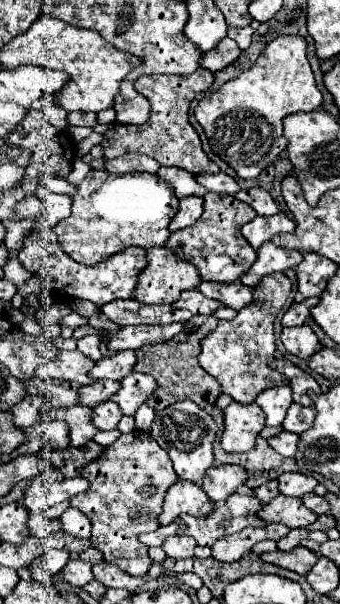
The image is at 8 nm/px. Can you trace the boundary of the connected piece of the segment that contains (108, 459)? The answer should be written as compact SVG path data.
M141 430L121 434L103 456L83 468L83 476L89 480L89 490L75 496L71 506L81 510L93 524L91 544L103 552L105 562L119 566L131 576L147 574L153 560L147 554L147 546L139 542L141 532L159 528L159 512L165 500L167 488L177 482L173 464L163 448Z

